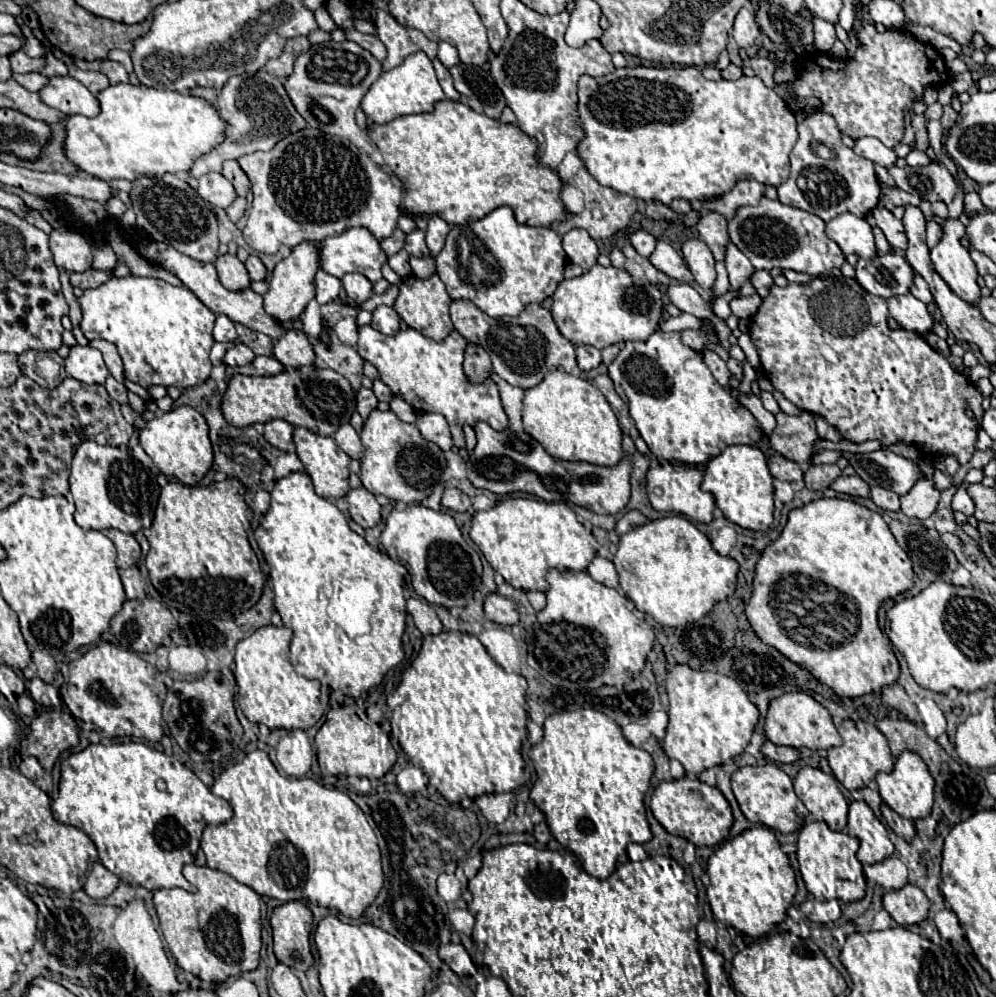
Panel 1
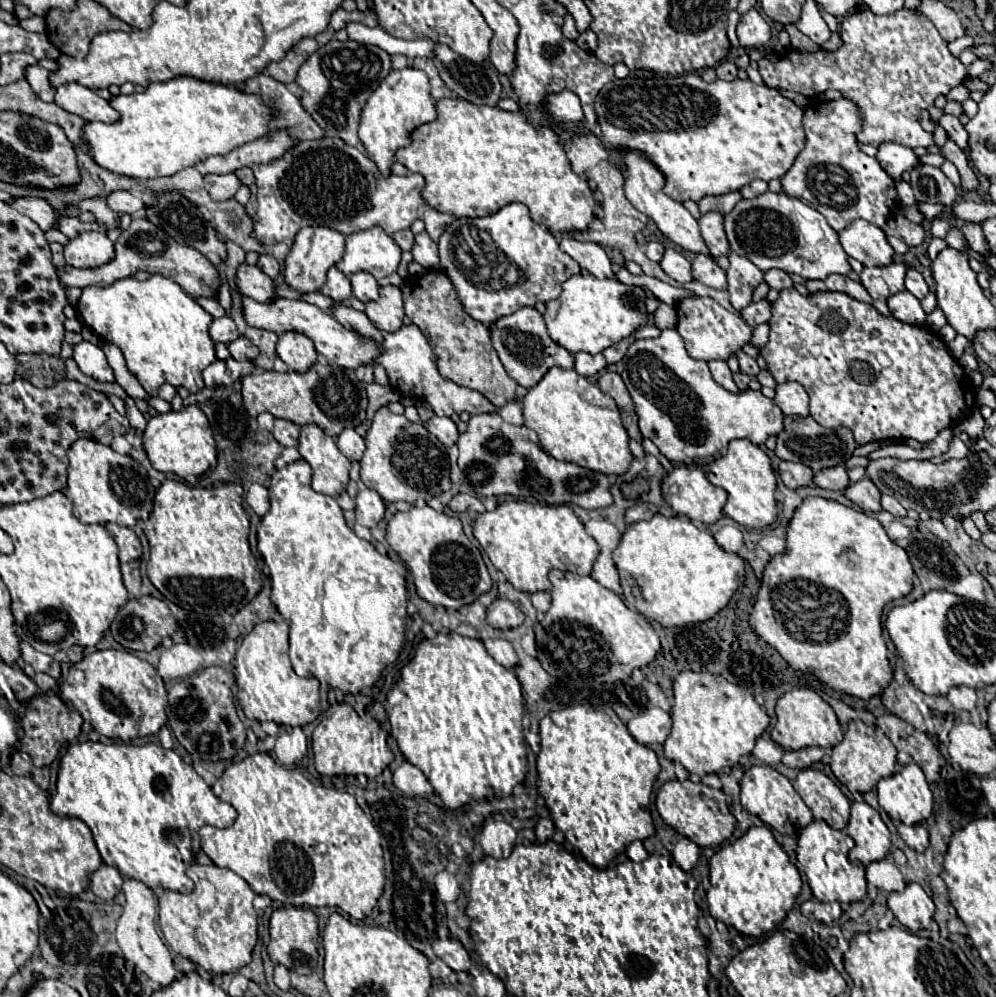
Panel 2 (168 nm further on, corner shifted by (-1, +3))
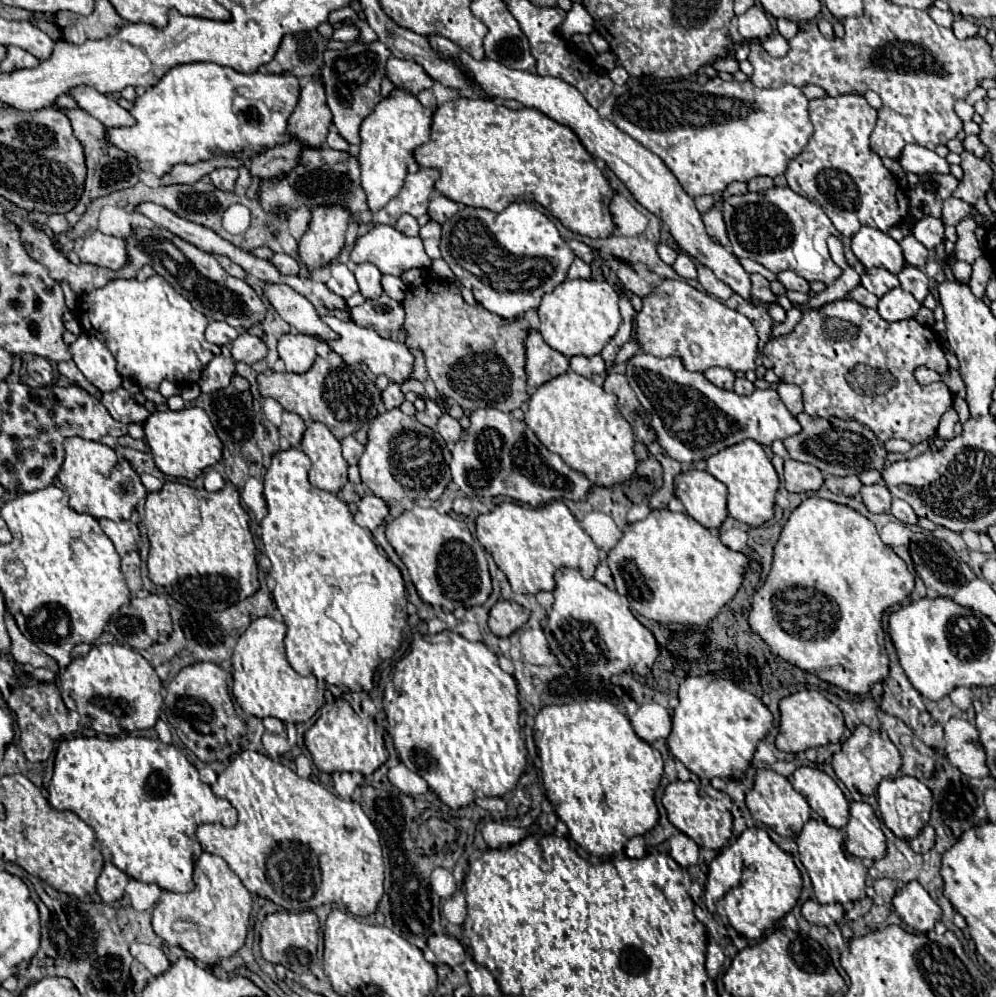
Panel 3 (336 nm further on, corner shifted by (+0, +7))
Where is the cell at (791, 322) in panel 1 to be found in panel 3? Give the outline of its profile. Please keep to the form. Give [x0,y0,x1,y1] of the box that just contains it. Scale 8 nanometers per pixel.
[764,299,952,445]

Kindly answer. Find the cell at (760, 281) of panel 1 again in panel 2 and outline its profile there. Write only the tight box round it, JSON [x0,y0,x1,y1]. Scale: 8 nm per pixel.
[765,269,793,291]

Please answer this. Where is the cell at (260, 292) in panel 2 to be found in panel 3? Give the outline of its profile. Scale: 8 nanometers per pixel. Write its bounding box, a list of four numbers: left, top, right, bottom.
[264,285,338,341]

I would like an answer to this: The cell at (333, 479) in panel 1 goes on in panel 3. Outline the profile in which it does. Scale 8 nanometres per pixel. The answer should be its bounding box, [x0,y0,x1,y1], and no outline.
[300,421,348,493]

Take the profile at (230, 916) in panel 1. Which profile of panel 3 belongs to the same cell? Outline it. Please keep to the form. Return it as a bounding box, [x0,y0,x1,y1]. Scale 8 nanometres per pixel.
[152,853,252,965]

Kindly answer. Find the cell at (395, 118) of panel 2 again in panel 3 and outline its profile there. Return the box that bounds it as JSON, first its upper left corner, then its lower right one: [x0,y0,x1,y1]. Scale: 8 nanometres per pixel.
[358,89,432,211]

